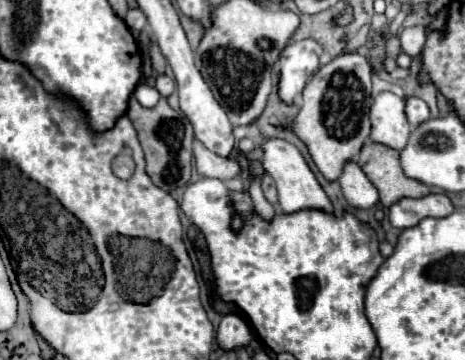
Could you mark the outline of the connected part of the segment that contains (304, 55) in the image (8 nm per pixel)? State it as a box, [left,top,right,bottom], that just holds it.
[279,40,321,104]

